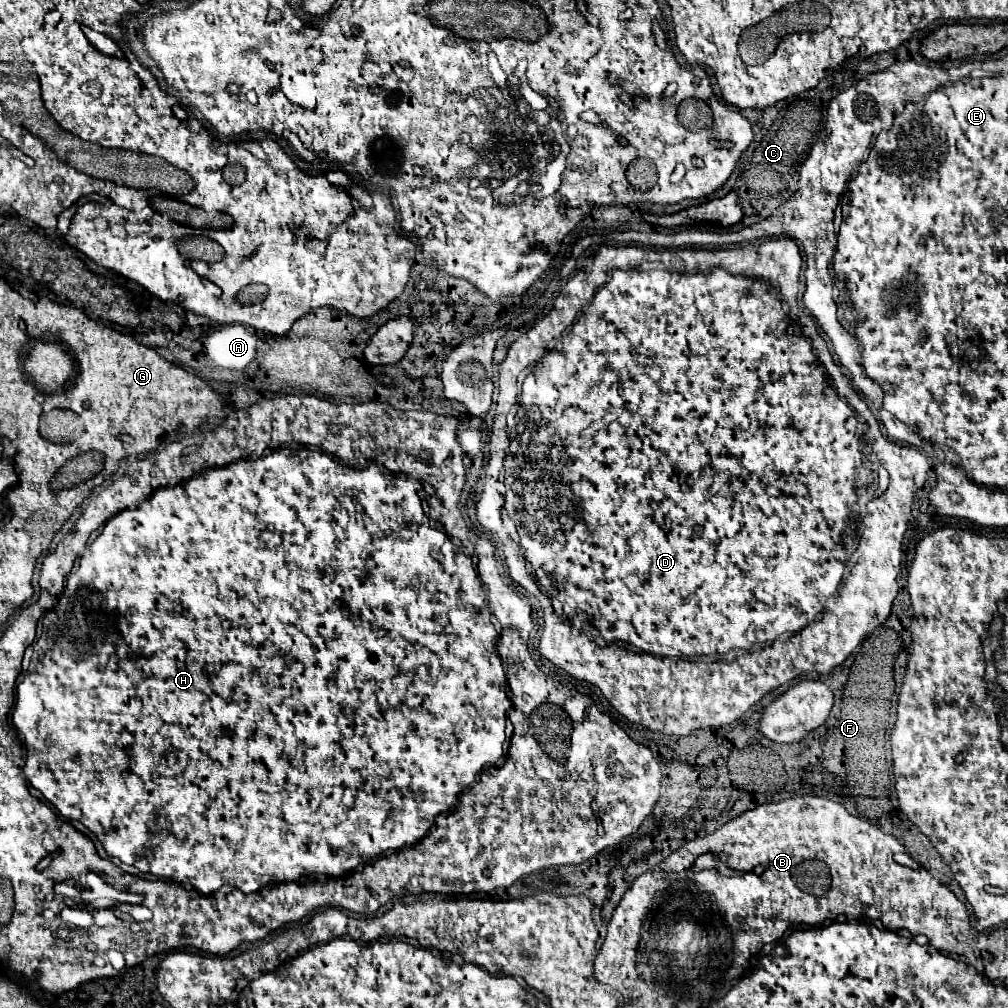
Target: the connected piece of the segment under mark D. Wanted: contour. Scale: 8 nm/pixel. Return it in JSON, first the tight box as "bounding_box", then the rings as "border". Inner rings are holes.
{"bounding_box":[477,235,929,737],"border":[[[592,235],[587,237],[588,241],[591,241],[591,244],[589,248],[578,257],[575,271],[570,278],[572,277],[571,279],[573,279],[573,275],[575,275],[579,267],[581,269],[583,265],[587,265],[587,263],[589,263],[589,259],[601,251],[601,247],[607,247],[607,271],[605,271],[605,275],[587,275],[587,287],[585,287],[585,283],[573,283],[573,291],[569,289],[569,291],[567,291],[567,295],[561,295],[560,293],[552,310],[547,313],[547,315],[537,319],[533,327],[527,331],[527,333],[523,333],[517,341],[513,341],[513,343],[511,343],[507,357],[505,357],[505,359],[503,359],[503,363],[499,365],[499,389],[501,389],[501,391],[499,391],[499,397],[497,397],[495,423],[493,421],[492,424],[492,434],[489,442],[490,459],[485,469],[486,477],[483,493],[481,493],[481,499],[477,501],[477,521],[479,521],[481,527],[493,533],[493,546],[495,548],[494,555],[497,561],[497,569],[501,575],[501,579],[503,579],[504,583],[513,591],[513,593],[522,599],[522,587],[518,585],[521,585],[525,579],[531,579],[531,573],[529,573],[527,563],[525,563],[525,559],[527,559],[527,561],[531,563],[531,567],[533,567],[533,575],[535,575],[537,585],[539,585],[539,587],[541,587],[541,589],[543,589],[543,591],[545,591],[545,593],[554,600],[554,602],[552,602],[553,607],[551,607],[551,599],[549,599],[545,593],[539,593],[539,597],[541,597],[541,607],[543,607],[543,613],[545,613],[545,615],[543,615],[543,619],[545,619],[545,629],[543,629],[543,635],[541,635],[541,641],[539,641],[539,653],[541,653],[545,659],[549,659],[555,667],[559,667],[559,669],[563,669],[565,673],[569,673],[573,679],[587,681],[587,683],[591,683],[591,685],[599,687],[599,689],[601,689],[601,693],[605,695],[605,699],[609,701],[609,705],[611,705],[613,709],[617,709],[617,711],[619,711],[625,719],[629,719],[631,723],[641,723],[641,725],[643,725],[643,727],[647,727],[649,731],[653,731],[653,733],[661,733],[661,735],[667,735],[667,737],[689,737],[691,733],[695,733],[695,731],[699,731],[699,729],[717,729],[717,727],[721,727],[721,725],[729,725],[729,723],[733,723],[733,721],[735,721],[735,719],[739,719],[739,717],[741,717],[741,715],[743,715],[749,707],[753,707],[757,701],[761,701],[761,699],[763,699],[769,691],[773,691],[773,689],[777,689],[777,687],[781,687],[781,685],[785,685],[785,683],[791,683],[791,681],[801,679],[801,677],[809,677],[809,675],[813,675],[813,673],[817,673],[817,675],[827,675],[827,673],[831,673],[831,671],[833,671],[833,667],[841,665],[847,657],[856,651],[858,646],[861,644],[861,641],[868,637],[873,629],[877,629],[879,625],[883,625],[883,623],[887,621],[887,617],[891,615],[893,599],[897,597],[897,591],[899,591],[899,587],[897,587],[897,575],[899,575],[899,571],[901,571],[901,541],[903,541],[903,533],[905,533],[907,523],[909,523],[909,519],[911,519],[911,505],[913,505],[913,499],[915,499],[915,491],[917,491],[917,489],[925,483],[925,477],[927,477],[927,471],[929,471],[929,463],[927,463],[927,457],[925,457],[919,449],[915,449],[915,447],[907,447],[907,445],[897,445],[897,443],[893,443],[893,441],[889,441],[889,439],[885,439],[885,437],[881,435],[879,425],[877,425],[877,419],[875,419],[875,417],[873,417],[873,413],[869,411],[867,403],[865,403],[865,401],[863,401],[863,399],[855,393],[856,391],[853,391],[853,389],[849,387],[847,377],[845,377],[845,375],[841,373],[841,369],[833,363],[831,353],[829,353],[829,349],[827,349],[827,343],[823,341],[823,337],[821,337],[821,335],[819,335],[819,331],[817,331],[815,319],[813,319],[811,315],[803,313],[803,311],[797,307],[795,297],[797,297],[797,291],[799,291],[801,255],[799,255],[799,247],[797,247],[797,243],[795,243],[793,239],[774,239],[758,243],[740,243],[733,244],[731,248],[721,247],[710,250],[691,247],[684,248],[684,271],[699,271],[699,273],[671,273],[671,271],[661,271],[661,269],[655,269],[655,271],[641,271],[638,267],[640,265],[636,260],[638,259],[638,252],[641,250],[639,246],[628,245],[615,247],[603,244],[599,247],[599,249],[593,252]],[[773,285],[779,289],[779,293],[781,293],[781,297],[783,297],[783,301],[785,301],[785,303],[789,303],[789,307],[791,307],[791,315],[793,315],[793,319],[797,319],[797,321],[801,323],[803,333],[799,331],[799,323],[795,323],[795,321],[793,321],[793,319],[791,319],[791,317],[783,311],[783,305],[781,305],[779,293],[775,291],[775,287],[773,287]],[[811,345],[815,347],[815,351],[817,351],[817,355],[819,355],[819,361],[825,365],[825,369],[827,369],[827,373],[829,373],[829,377],[831,377],[831,383],[837,387],[839,395],[843,395],[843,399],[847,399],[847,401],[851,403],[851,407],[855,407],[855,411],[859,411],[859,415],[863,415],[863,417],[867,419],[867,423],[869,423],[869,427],[871,427],[871,429],[869,429],[869,431],[871,431],[871,433],[869,433],[869,439],[871,439],[871,443],[873,443],[873,451],[877,451],[877,455],[871,455],[871,445],[867,443],[867,425],[865,425],[865,419],[863,419],[863,417],[859,417],[853,409],[849,409],[849,405],[841,401],[841,397],[837,395],[837,391],[835,391],[833,387],[829,387],[829,383],[827,383],[827,379],[825,379],[825,371],[823,371],[821,363],[817,361],[817,357],[815,357],[815,353],[813,353],[813,347],[811,347]],[[529,365],[535,365],[535,369],[531,372],[526,372],[527,375],[523,380],[521,392],[519,392],[517,386],[519,373],[523,373],[521,371],[525,371]],[[877,457],[879,457],[881,465],[883,465],[883,467],[889,471],[889,475],[891,475],[891,483],[889,483],[887,491],[879,497],[879,501],[881,501],[883,509],[877,509],[877,511],[875,511],[875,509],[869,509],[869,515],[865,517],[865,531],[863,531],[863,535],[861,535],[859,547],[855,549],[855,553],[853,553],[853,545],[845,551],[843,537],[845,537],[845,531],[847,531],[847,521],[849,521],[849,519],[855,519],[855,517],[859,519],[859,513],[857,513],[857,509],[855,509],[855,507],[866,507],[871,499],[875,497],[875,491],[877,491],[877,487],[879,487],[879,485],[877,485],[877,467],[879,467]],[[504,477],[507,479],[507,487],[505,487],[507,491],[505,491],[505,498],[503,493],[500,493],[497,488],[497,485],[499,485],[500,481],[504,480]],[[845,561],[849,561],[849,563],[847,563],[847,575],[845,575],[845,581],[843,581],[843,585],[841,585],[843,571],[845,571]],[[499,564],[507,564],[507,567],[509,567],[509,574],[500,569],[500,567],[498,567]]]}

